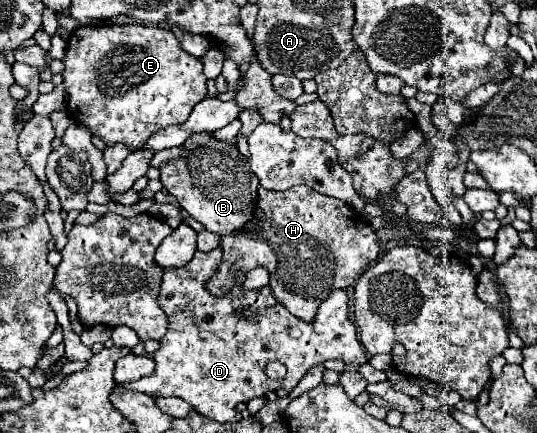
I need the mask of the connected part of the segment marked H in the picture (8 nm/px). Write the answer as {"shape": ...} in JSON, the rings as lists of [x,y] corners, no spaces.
{"shape":[[[306,185],[292,187],[284,193],[278,191],[268,191],[264,187],[258,187],[258,203],[254,209],[254,219],[246,223],[246,231],[238,231],[238,235],[224,235],[220,239],[220,249],[222,249],[222,263],[214,279],[206,283],[206,289],[214,297],[226,297],[230,295],[234,287],[234,275],[232,271],[242,271],[248,273],[256,267],[266,267],[270,273],[270,289],[272,295],[288,307],[288,311],[304,321],[314,319],[322,299],[330,297],[330,291],[334,289],[348,289],[364,271],[370,263],[378,259],[380,247],[376,241],[376,235],[368,221],[358,215],[354,209],[350,209],[346,203],[322,195]]]}

